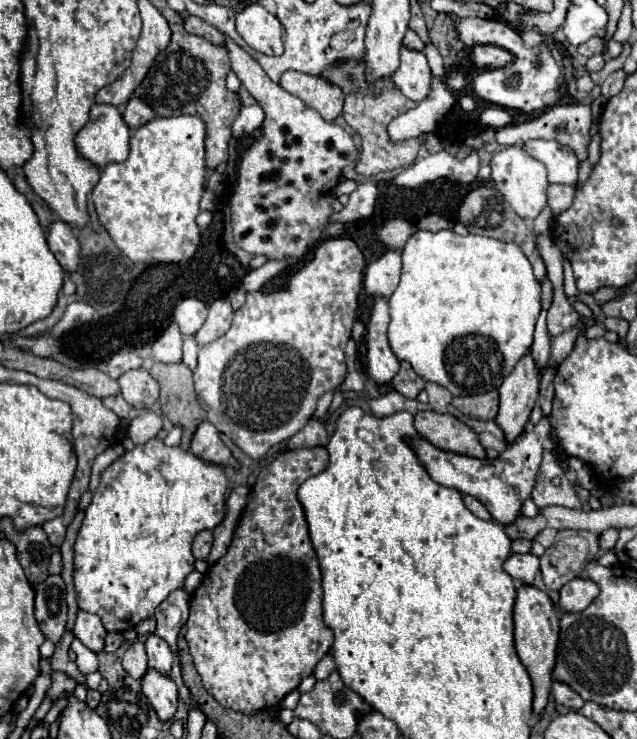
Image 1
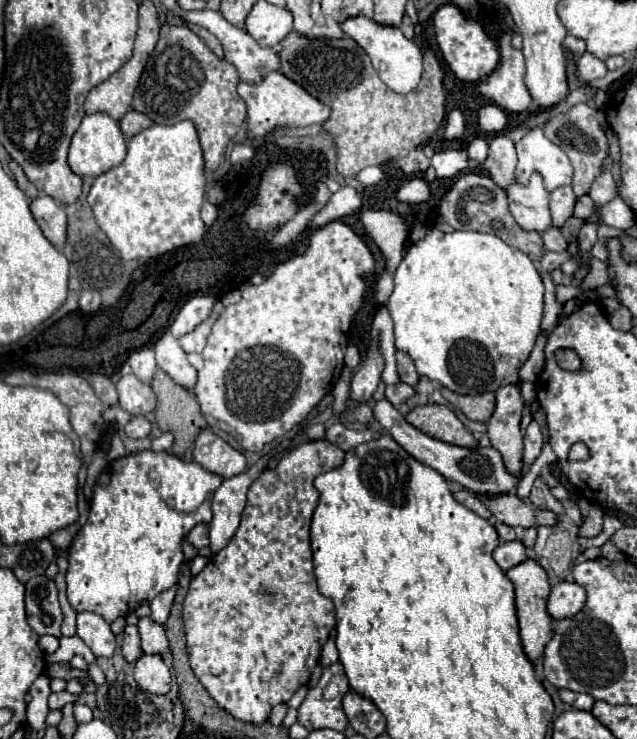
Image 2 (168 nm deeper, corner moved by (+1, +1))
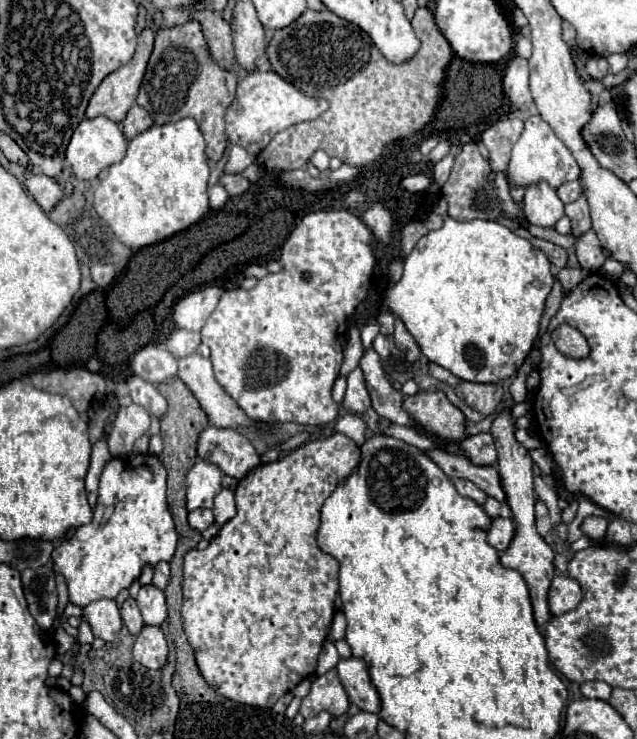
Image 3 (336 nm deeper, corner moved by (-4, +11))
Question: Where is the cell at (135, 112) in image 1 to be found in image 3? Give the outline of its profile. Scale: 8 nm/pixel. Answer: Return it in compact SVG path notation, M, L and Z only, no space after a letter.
M133 105L123 121L123 133L127 139L133 139L137 133L149 129L151 125L153 125L153 121L151 121L151 115L147 113L147 109Z

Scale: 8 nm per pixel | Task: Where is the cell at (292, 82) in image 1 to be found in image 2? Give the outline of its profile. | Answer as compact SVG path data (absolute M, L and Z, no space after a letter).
M278 71L264 77L264 89L258 85L240 83L238 95L248 105L246 107L248 111L248 133L246 135L252 139L266 137L268 133L282 129L282 127L306 127L312 123L324 123L330 117L330 107L326 107L324 103L318 103L318 99L314 99L310 93L306 93L302 87L298 87L294 81L286 79Z

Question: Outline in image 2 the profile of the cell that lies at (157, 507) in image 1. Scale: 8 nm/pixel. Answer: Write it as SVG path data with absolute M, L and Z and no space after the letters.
M146 449L108 463L94 487L94 503L90 503L88 521L74 537L70 549L66 583L72 609L76 613L98 613L112 623L116 617L124 617L128 611L134 611L140 601L154 599L158 591L172 587L182 563L182 539L194 525L210 523L210 499L220 483L220 475L206 471L196 461L184 463L166 451L154 453Z

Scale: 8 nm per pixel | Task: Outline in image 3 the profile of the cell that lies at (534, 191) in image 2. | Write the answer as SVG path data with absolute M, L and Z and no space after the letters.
M545 181L529 185L523 197L523 211L525 219L531 225L539 227L553 227L563 217L563 203L557 197L555 189L549 187Z

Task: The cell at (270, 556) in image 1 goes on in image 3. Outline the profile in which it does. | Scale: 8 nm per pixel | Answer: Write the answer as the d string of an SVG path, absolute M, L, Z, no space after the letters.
M333 433L331 437L325 439L317 439L311 443L305 443L293 451L289 451L283 459L273 461L273 463L263 463L259 467L255 467L247 477L243 477L237 483L235 489L235 501L237 501L237 515L227 521L219 535L211 539L209 547L199 551L193 549L185 555L185 581L183 581L183 609L181 609L181 617L183 617L183 629L185 635L191 643L191 647L195 649L195 659L199 665L201 675L205 677L205 681L211 685L211 689L235 703L243 703L243 705L251 705L251 707L263 707L263 709L271 709L285 693L293 691L295 685L299 681L303 681L305 677L315 673L317 667L317 657L321 651L321 645L329 633L329 625L335 613L335 599L337 599L337 591L339 591L339 583L337 583L337 573L339 573L339 563L325 555L319 547L317 547L317 527L319 527L319 509L325 503L325 499L333 493L333 489L337 487L337 483L341 479L345 479L359 463L359 447L355 445L353 439L349 439L347 435L341 433Z

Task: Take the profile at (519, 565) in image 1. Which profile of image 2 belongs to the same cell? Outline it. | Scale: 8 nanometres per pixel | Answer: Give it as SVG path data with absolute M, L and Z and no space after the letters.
M506 541L506 543L500 543L494 553L492 553L494 561L506 571L518 563L522 563L526 559L526 549L524 549L524 543L518 543L518 541Z

